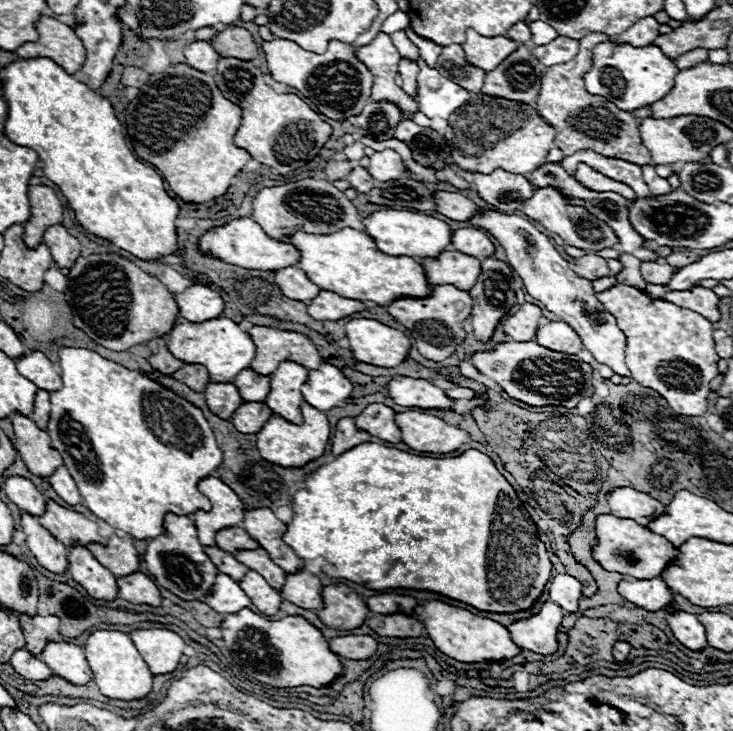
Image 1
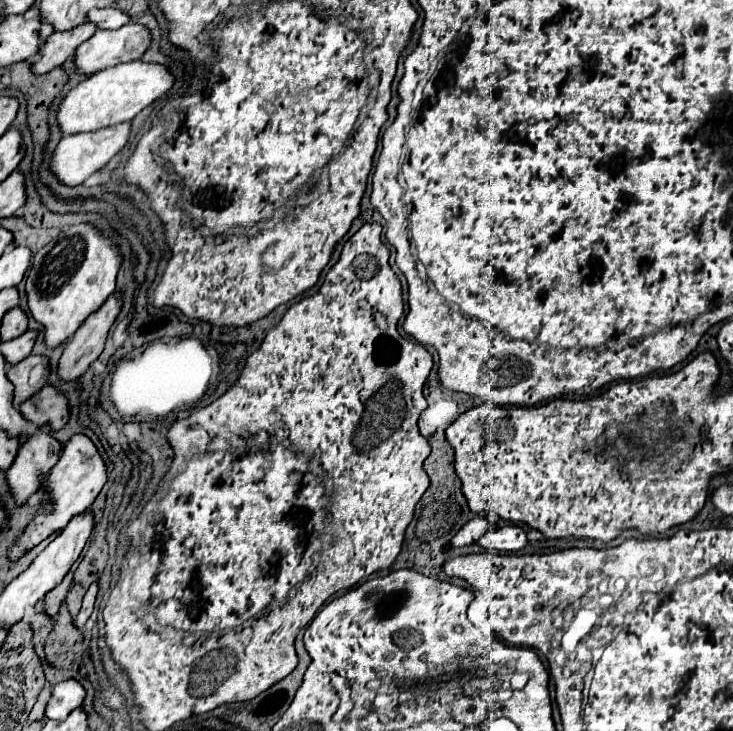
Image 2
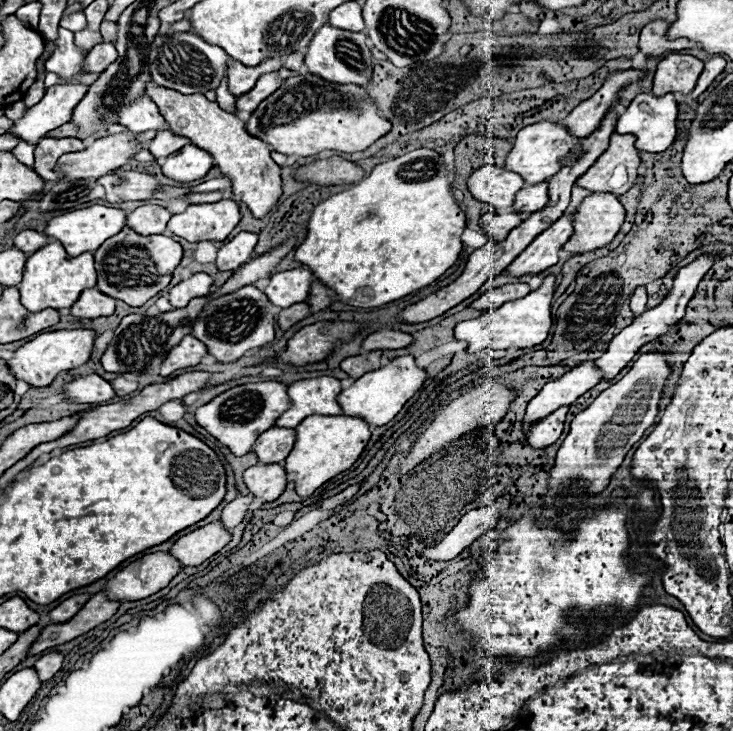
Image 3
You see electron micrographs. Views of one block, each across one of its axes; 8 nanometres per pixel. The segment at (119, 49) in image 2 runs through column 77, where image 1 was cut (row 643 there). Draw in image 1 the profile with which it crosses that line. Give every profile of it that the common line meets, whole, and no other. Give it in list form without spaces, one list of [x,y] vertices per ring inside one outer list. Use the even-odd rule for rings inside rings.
[[[50,642],[38,658],[46,662],[56,676],[62,676],[72,684],[86,684],[94,678],[80,646],[66,642]]]

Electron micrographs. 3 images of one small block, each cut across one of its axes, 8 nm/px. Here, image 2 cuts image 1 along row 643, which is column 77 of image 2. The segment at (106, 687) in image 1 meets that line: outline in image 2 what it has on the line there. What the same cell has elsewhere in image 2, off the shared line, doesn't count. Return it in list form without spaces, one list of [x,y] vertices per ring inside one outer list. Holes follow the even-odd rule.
[[[124,62],[112,68],[100,70],[80,82],[76,88],[68,92],[68,96],[60,102],[58,110],[58,124],[62,126],[64,134],[78,134],[88,130],[98,130],[104,126],[120,124],[132,120],[138,112],[142,112],[148,104],[156,98],[166,94],[176,82],[174,72],[158,62]]]

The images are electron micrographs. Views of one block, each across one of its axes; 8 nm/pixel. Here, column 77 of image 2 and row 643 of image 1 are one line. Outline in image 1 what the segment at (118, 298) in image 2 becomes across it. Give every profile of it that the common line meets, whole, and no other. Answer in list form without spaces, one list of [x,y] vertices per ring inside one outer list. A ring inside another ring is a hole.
[[[342,636],[330,640],[332,650],[350,660],[368,660],[378,650],[378,642],[370,636]]]

